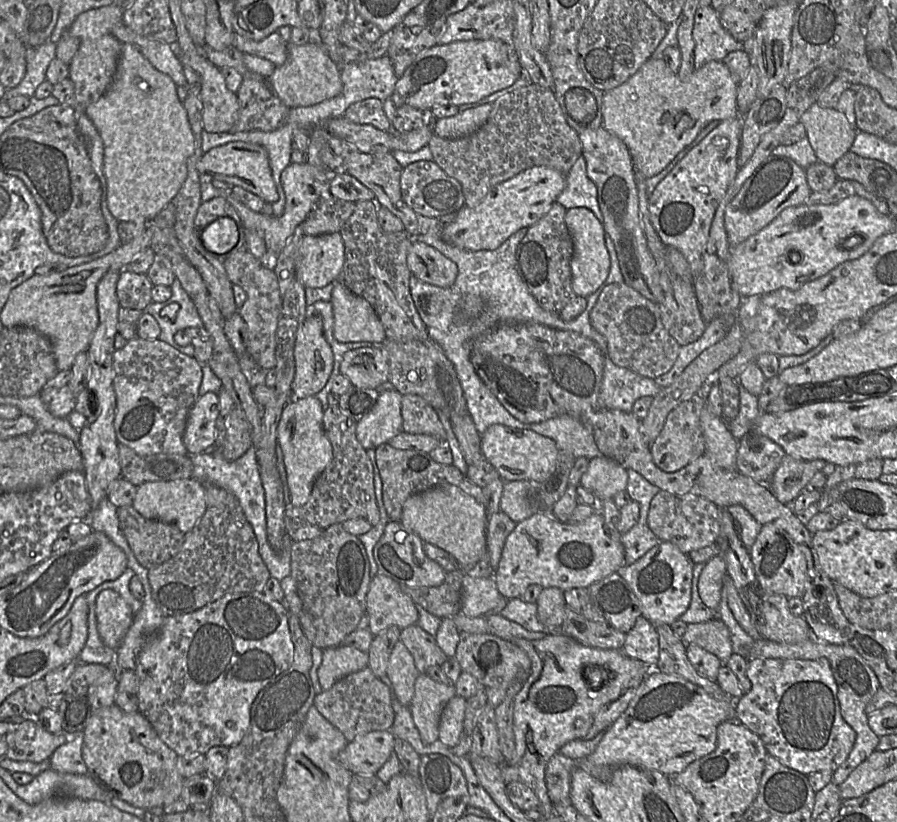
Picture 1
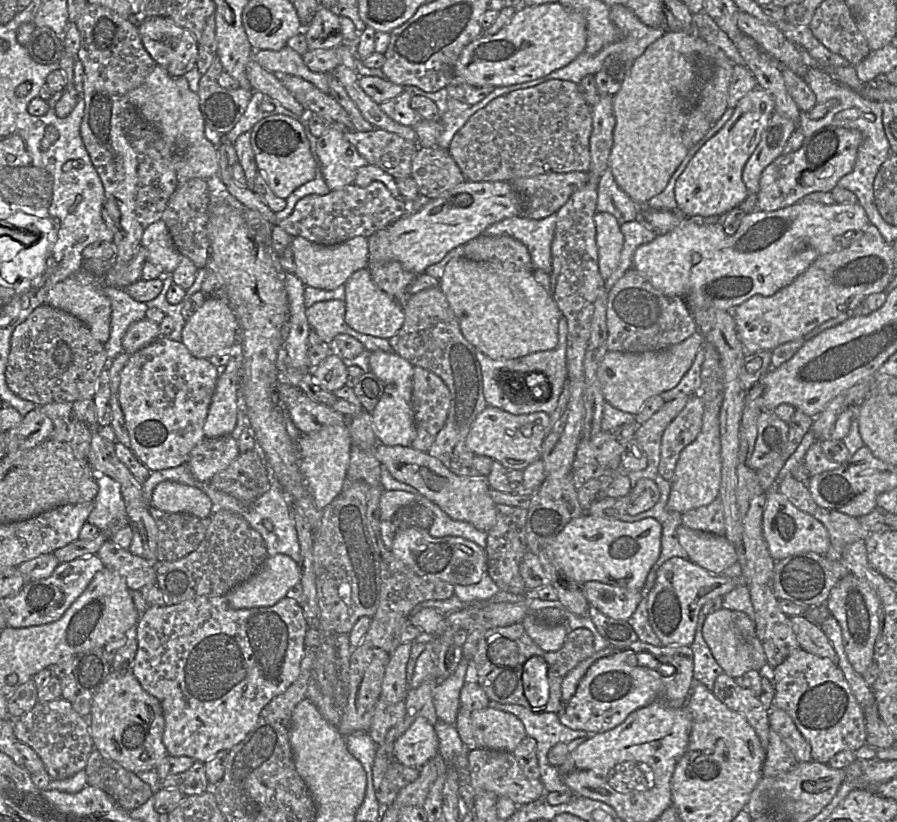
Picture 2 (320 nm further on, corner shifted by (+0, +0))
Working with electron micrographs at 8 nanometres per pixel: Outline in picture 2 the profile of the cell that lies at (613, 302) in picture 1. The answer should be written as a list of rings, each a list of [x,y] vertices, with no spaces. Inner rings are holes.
[[[634,267],[626,271],[608,292],[606,320],[608,351],[660,351],[683,342],[697,332],[697,325],[685,302],[658,291]]]

